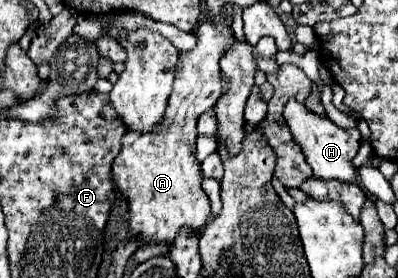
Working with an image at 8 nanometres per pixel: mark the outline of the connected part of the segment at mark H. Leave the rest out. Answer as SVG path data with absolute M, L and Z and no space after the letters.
M290 100L286 104L284 118L286 118L286 124L288 124L294 140L302 146L302 150L306 154L306 160L308 160L310 168L314 170L314 174L318 178L322 178L322 180L340 180L340 182L346 182L346 184L356 182L358 172L352 164L352 158L358 154L358 148L360 148L358 128L352 128L352 130L338 128L332 120L310 112L306 106L302 106L294 100Z

